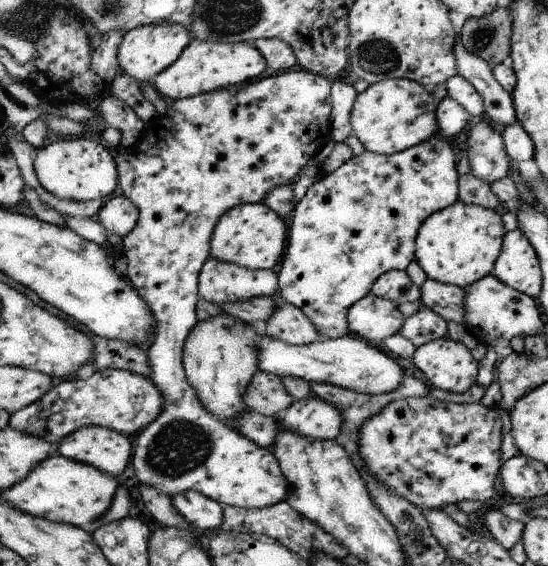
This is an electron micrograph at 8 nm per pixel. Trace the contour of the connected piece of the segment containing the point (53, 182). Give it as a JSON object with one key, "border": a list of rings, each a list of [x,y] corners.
{"border":[[[86,134],[81,135],[81,138],[71,138],[71,140],[67,140],[67,137],[60,139],[57,142],[51,142],[51,144],[47,143],[47,146],[43,146],[42,149],[39,149],[37,152],[36,158],[36,170],[43,184],[43,189],[54,196],[57,196],[59,199],[66,199],[69,201],[95,201],[98,199],[107,200],[107,196],[111,196],[113,194],[113,190],[117,188],[117,170],[118,166],[115,166],[115,162],[117,160],[113,160],[113,156],[111,156],[111,152],[101,144],[101,140],[93,140],[93,136],[87,136]]]}

